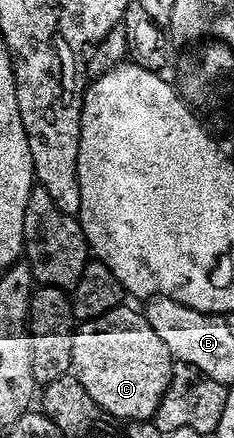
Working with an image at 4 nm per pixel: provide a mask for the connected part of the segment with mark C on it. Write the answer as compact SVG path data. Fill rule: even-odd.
M128 304L119 305L111 312L103 312L103 316L84 319L74 329L71 356L72 373L79 380L79 384L87 388L87 396L91 396L95 404L103 407L110 418L114 420L125 418L124 420L129 422L152 419L167 392L167 386L171 384L175 361L167 344L163 344L163 339L156 334L155 328L151 328L144 313L140 309L132 310Z

